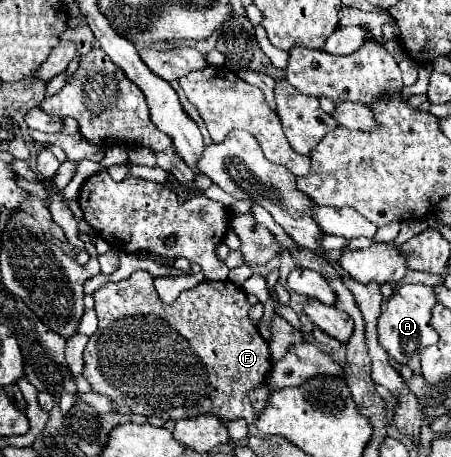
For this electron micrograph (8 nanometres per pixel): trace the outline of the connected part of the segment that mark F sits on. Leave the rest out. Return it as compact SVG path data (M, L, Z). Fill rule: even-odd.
M138 270L126 280L108 282L102 288L98 288L94 292L94 310L96 310L96 316L98 316L98 330L90 336L90 342L84 350L84 372L82 372L82 376L90 382L92 392L104 394L112 400L114 412L158 416L162 420L172 420L172 422L184 420L184 418L194 418L194 416L200 416L200 414L214 414L222 420L238 420L238 418L244 418L248 422L258 420L258 412L252 408L252 404L248 400L248 390L264 382L266 372L272 368L272 358L270 358L268 342L258 334L258 330L254 328L254 324L248 318L250 304L248 304L246 294L240 286L236 286L228 280L226 282L202 282L202 284L190 288L190 290L184 290L172 304L166 304L166 302L160 300L160 296L154 288L154 276L146 270Z

